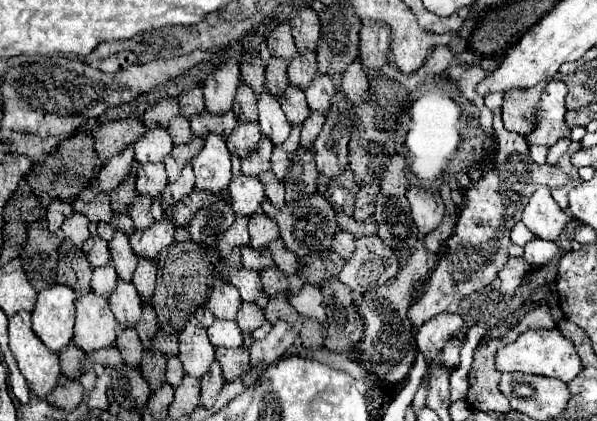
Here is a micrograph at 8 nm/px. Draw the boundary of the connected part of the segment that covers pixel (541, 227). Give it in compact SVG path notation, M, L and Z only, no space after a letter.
M541 186L527 202L523 210L523 224L541 240L555 242L565 230L571 216L567 216L553 200L551 190Z

